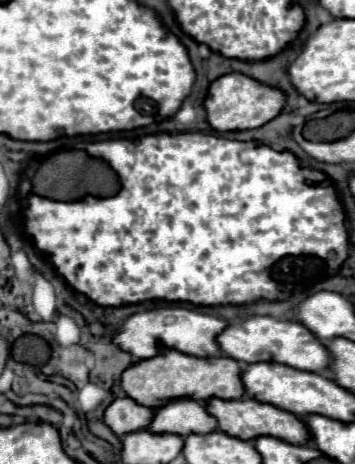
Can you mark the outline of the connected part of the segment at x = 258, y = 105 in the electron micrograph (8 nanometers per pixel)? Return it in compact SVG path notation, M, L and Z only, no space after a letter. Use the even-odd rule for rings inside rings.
M229 73L215 79L209 87L209 97L205 101L207 121L217 131L237 131L237 129L257 129L271 119L275 119L287 103L287 95L271 85L259 83L257 79L243 73Z

